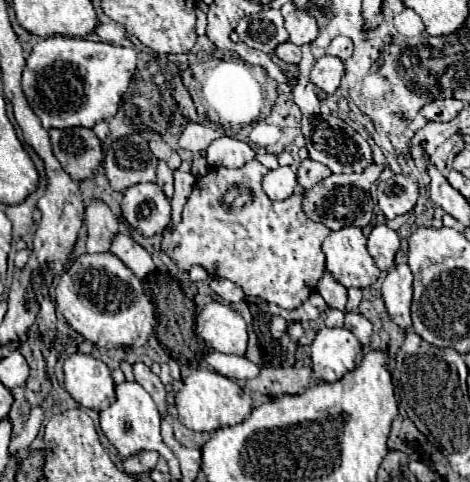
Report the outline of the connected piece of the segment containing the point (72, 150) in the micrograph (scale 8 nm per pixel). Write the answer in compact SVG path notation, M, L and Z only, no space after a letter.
M50 129L48 133L56 159L72 179L90 179L102 165L102 143L92 129Z

